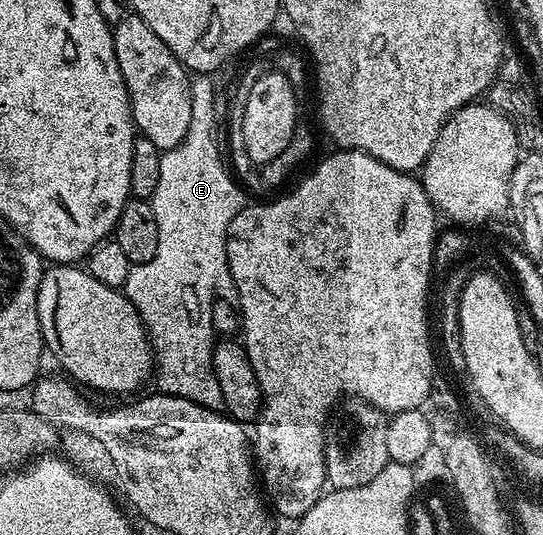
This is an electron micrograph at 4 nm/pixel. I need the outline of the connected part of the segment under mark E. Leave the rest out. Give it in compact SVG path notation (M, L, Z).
M197 76L192 79L191 124L187 136L175 148L164 151L159 164L159 188L151 199L155 212L155 224L159 224L159 249L155 256L143 264L131 268L123 293L133 302L139 312L141 323L149 333L149 344L155 359L156 389L173 397L183 397L195 404L213 410L213 402L223 402L223 394L213 394L213 347L215 333L212 326L212 306L216 286L232 287L233 278L227 264L227 232L231 220L247 205L246 191L227 165L226 155L217 147L217 110L213 107L212 77Z

